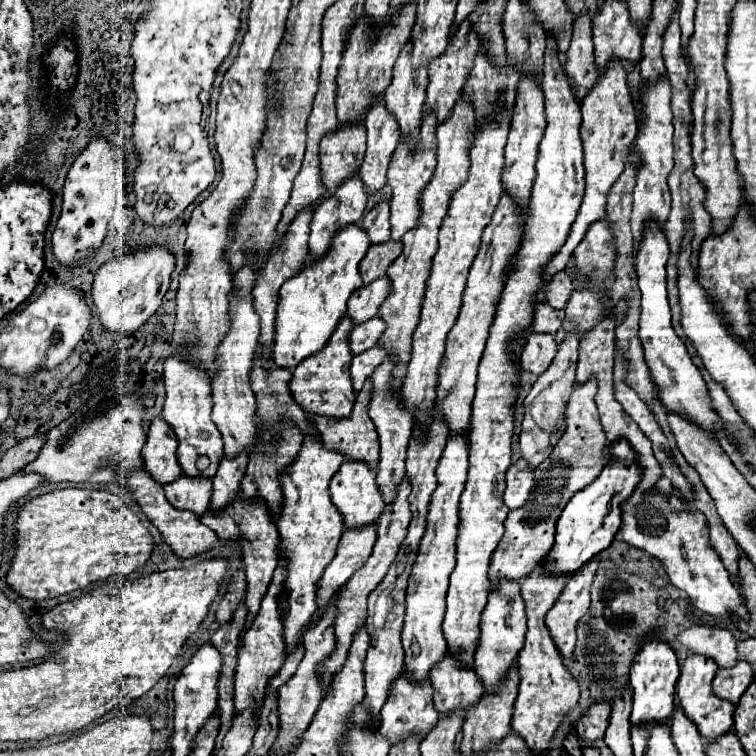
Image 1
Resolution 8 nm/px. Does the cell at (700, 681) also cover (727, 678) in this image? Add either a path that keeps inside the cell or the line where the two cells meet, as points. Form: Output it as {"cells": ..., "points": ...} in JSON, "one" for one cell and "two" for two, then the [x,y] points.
{"cells":"two","points":[[719,668],[711,684],[712,691],[714,695],[736,706]]}

